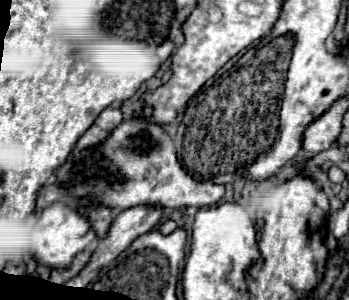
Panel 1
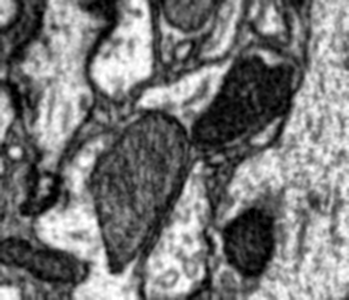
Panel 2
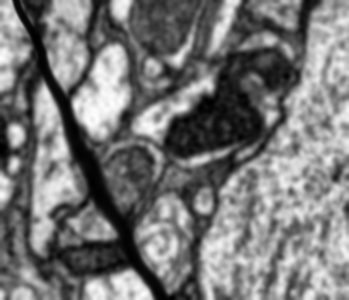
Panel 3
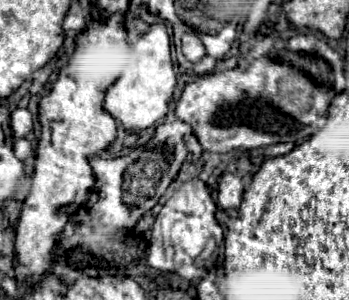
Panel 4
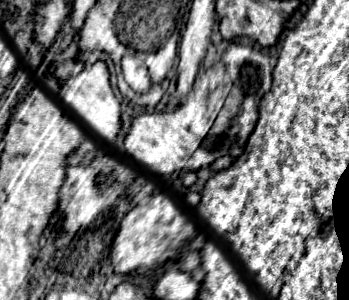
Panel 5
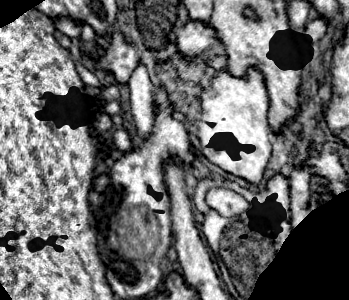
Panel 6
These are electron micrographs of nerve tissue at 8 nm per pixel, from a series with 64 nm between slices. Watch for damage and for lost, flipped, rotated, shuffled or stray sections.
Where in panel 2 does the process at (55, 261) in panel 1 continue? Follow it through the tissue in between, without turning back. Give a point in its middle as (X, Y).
(263, 14)

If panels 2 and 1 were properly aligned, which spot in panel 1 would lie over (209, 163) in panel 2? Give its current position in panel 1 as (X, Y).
(163, 105)

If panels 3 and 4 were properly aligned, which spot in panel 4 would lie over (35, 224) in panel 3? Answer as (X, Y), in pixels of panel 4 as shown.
(33, 212)

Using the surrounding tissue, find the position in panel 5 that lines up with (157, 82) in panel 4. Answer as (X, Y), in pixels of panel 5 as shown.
(99, 107)

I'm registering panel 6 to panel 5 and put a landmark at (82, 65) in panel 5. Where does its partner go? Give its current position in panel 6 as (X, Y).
(272, 178)

